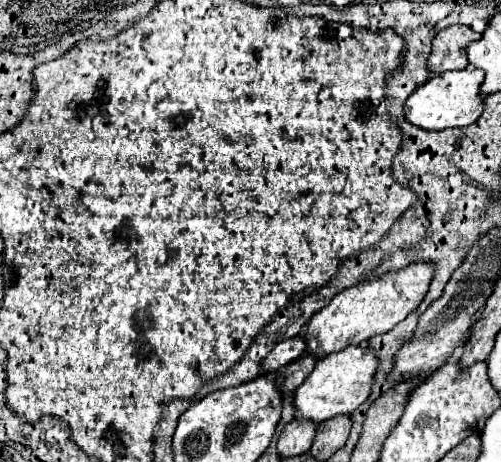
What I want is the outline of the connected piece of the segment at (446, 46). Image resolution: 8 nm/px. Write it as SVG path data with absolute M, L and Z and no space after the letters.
M451 25L433 37L427 67L431 73L447 73L467 67L465 47L469 41L477 41L481 35L465 25Z

